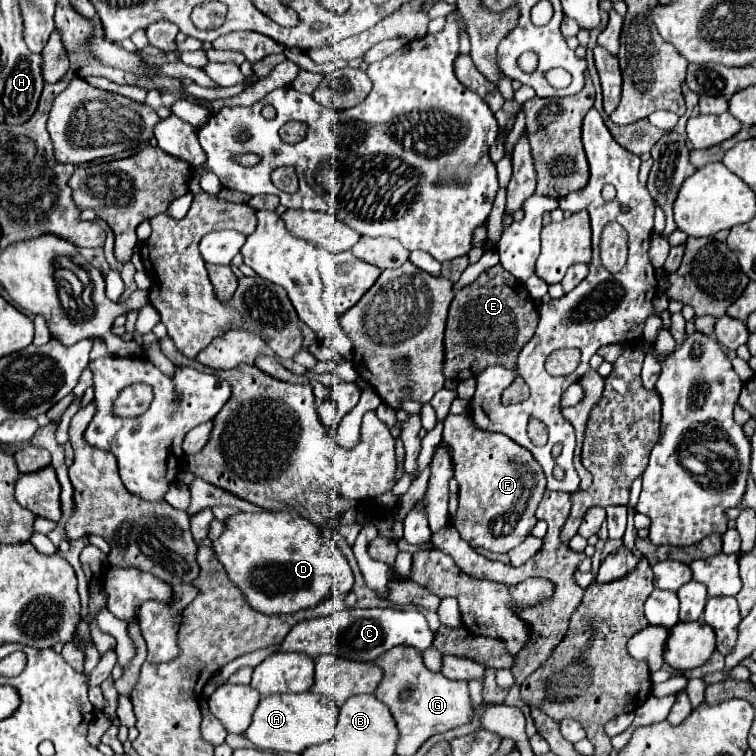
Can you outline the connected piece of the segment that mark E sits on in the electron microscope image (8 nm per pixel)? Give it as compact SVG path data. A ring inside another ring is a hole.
M500 264L482 272L472 284L458 290L450 304L444 338L444 376L458 382L478 376L490 364L512 368L518 352L532 338L536 324L538 312L522 282Z

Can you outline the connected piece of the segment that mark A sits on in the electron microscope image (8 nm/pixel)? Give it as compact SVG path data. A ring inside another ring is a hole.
M312 692L272 694L260 700L252 724L246 730L246 738L260 750L302 752L314 744L330 740L334 736L336 720L338 720L338 706L334 704L334 700L328 700L328 696L320 696Z

